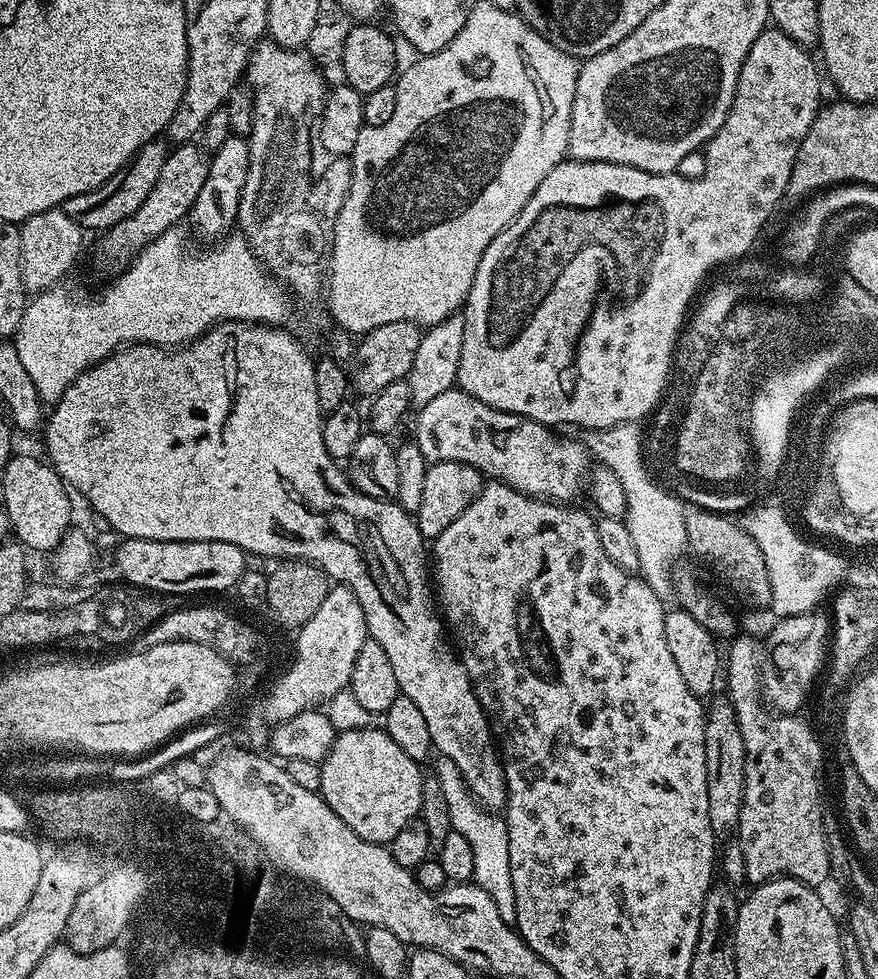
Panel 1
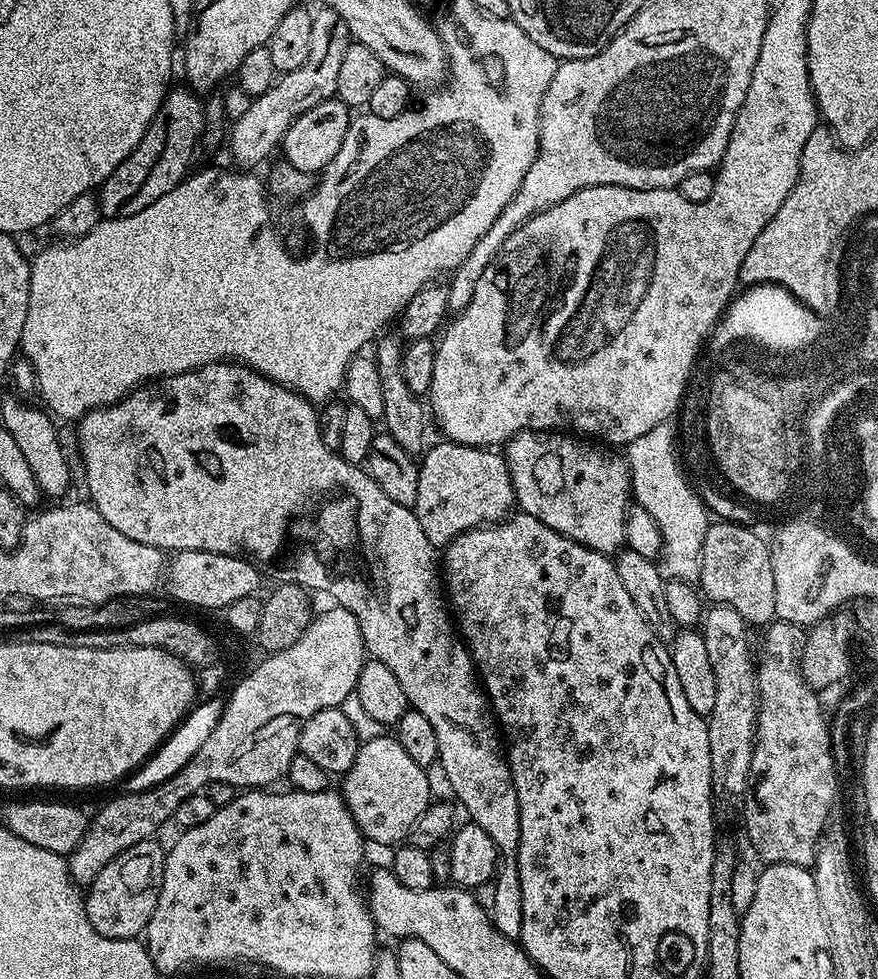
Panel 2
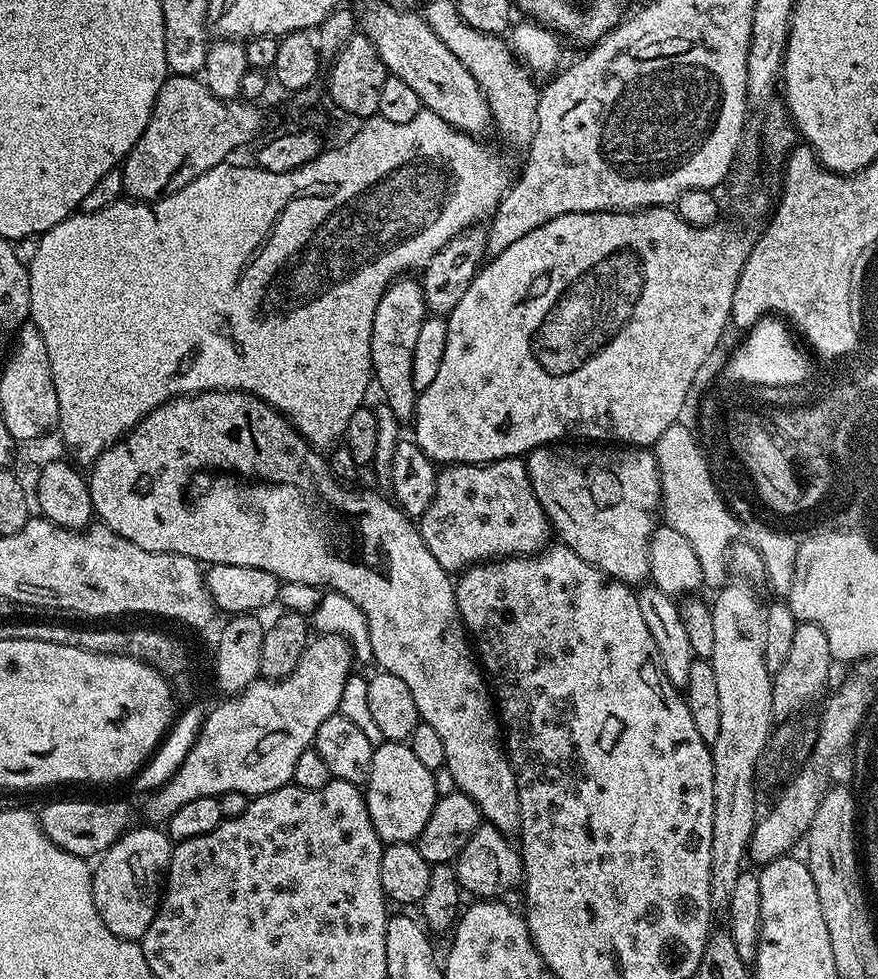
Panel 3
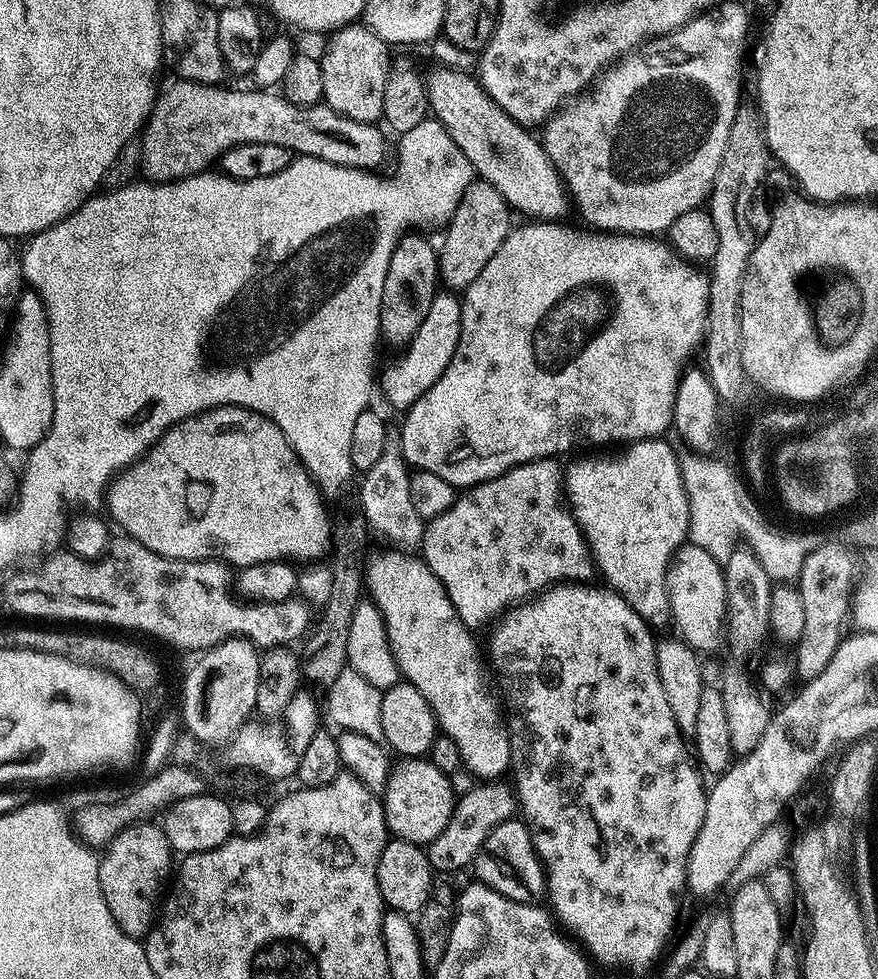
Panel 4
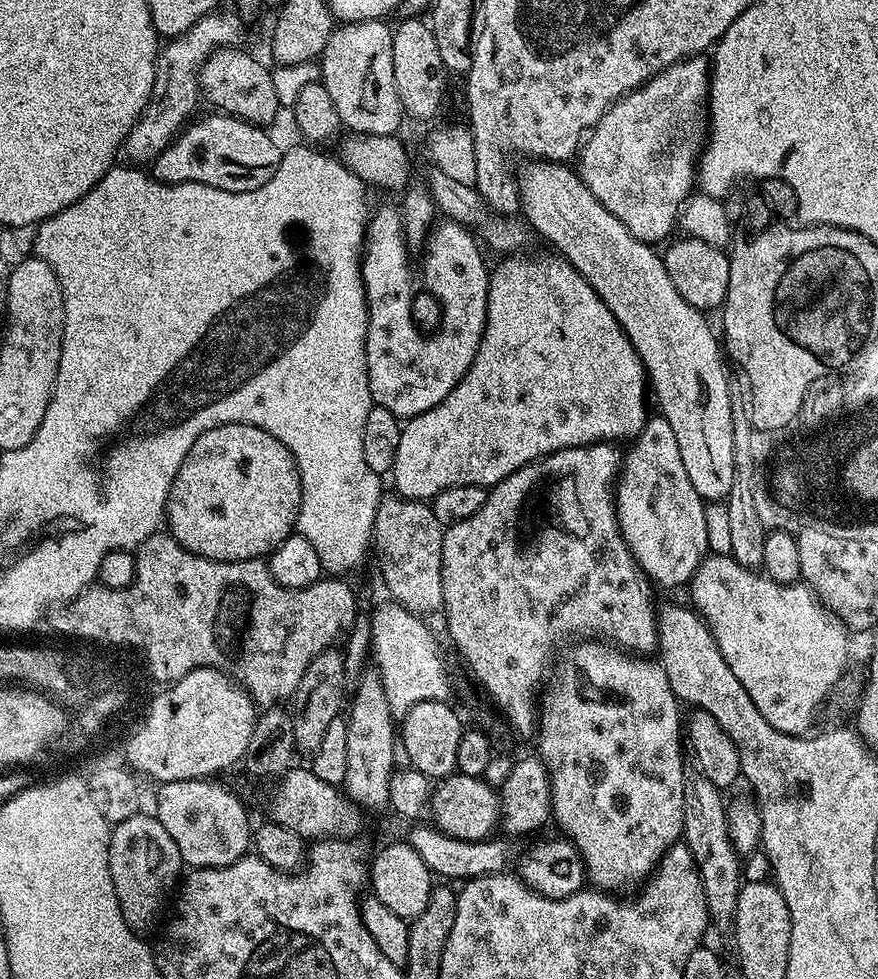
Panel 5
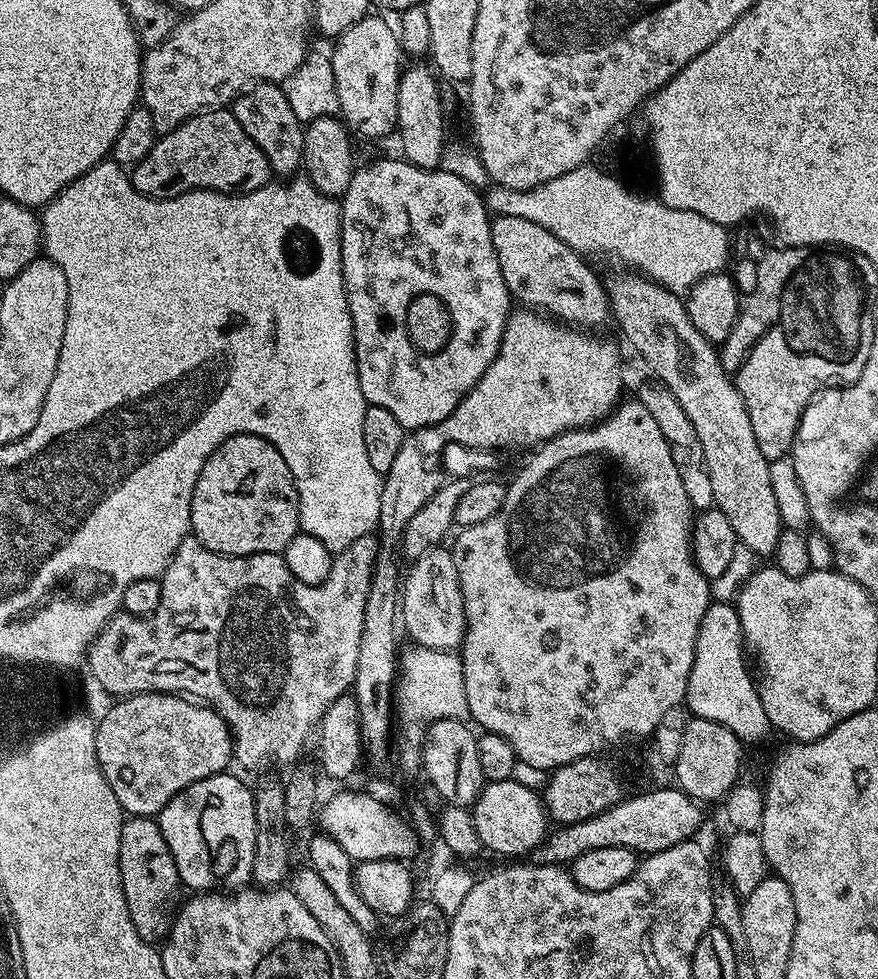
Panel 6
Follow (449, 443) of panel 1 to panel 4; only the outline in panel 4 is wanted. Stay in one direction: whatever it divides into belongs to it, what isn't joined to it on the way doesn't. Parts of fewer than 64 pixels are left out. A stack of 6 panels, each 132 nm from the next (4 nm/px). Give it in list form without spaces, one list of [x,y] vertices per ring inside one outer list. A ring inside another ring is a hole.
[[[664,438],[637,440],[616,450],[613,456],[588,456],[585,460],[576,460],[572,465],[567,465],[565,473],[566,498],[570,503],[570,510],[576,517],[576,522],[579,524],[581,532],[584,533],[584,539],[588,541],[588,548],[592,551],[594,564],[598,569],[599,575],[601,572],[608,579],[608,582],[606,582],[607,587],[611,591],[618,593],[648,625],[656,630],[659,630],[664,623],[667,625],[672,618],[672,607],[668,597],[666,578],[668,577],[668,568],[672,564],[672,557],[676,555],[680,545],[689,539],[688,523],[690,522],[688,495],[684,489],[682,474],[680,473],[680,456],[666,441],[667,439]]]

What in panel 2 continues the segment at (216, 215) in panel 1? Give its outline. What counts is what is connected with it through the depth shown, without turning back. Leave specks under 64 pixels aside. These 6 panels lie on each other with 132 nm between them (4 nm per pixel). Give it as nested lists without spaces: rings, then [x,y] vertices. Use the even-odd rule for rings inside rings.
[[[322,6],[318,10],[313,13],[310,55],[306,57],[306,62],[298,66],[298,70],[283,73],[268,92],[253,99],[250,110],[246,110],[242,118],[231,121],[226,148],[232,151],[237,169],[256,170],[275,148],[277,151],[283,145],[286,130],[296,117],[318,106],[318,102],[335,97],[342,57],[346,55],[352,39],[345,20],[334,9]]]

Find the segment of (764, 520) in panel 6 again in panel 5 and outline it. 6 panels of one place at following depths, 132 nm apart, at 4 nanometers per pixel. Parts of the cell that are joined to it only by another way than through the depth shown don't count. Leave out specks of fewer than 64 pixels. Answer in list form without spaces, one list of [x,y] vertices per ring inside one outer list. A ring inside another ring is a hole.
[[[528,162],[518,172],[518,204],[524,208],[523,219],[530,225],[531,231],[545,236],[553,244],[555,251],[569,260],[594,286],[598,298],[606,302],[606,306],[614,314],[614,318],[622,326],[622,330],[630,338],[630,342],[640,354],[644,363],[650,388],[656,391],[656,400],[660,403],[659,415],[670,422],[670,430],[674,430],[674,438],[678,438],[678,450],[682,450],[682,466],[686,466],[686,474],[690,474],[690,482],[694,482],[694,490],[706,502],[720,502],[727,497],[735,478],[734,462],[734,418],[732,417],[732,388],[728,385],[728,372],[724,369],[724,360],[720,357],[721,341],[712,333],[708,325],[709,317],[699,312],[678,290],[674,290],[674,282],[670,282],[670,274],[666,274],[663,259],[655,252],[651,244],[634,238],[598,198],[584,185],[579,171],[568,169],[564,162]]]

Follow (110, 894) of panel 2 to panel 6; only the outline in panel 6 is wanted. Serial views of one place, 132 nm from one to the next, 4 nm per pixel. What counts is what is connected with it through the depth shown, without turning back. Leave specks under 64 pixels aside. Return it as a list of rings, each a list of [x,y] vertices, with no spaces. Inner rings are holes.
[[[147,816],[125,819],[118,862],[122,894],[126,894],[126,906],[130,910],[134,930],[138,930],[140,937],[150,945],[163,941],[175,921],[182,900],[182,885],[178,866],[174,866],[174,854],[170,854],[170,846],[166,846],[166,838],[162,838],[162,830],[155,819]]]

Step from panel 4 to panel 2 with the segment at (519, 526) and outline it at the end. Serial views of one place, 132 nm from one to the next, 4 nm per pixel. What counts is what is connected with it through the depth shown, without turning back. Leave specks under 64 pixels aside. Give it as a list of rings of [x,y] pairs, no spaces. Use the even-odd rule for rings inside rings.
[[[443,443],[433,448],[431,445],[419,461],[418,498],[414,509],[422,534],[426,534],[437,550],[472,528],[499,524],[516,504],[508,462],[499,451],[491,447]]]

